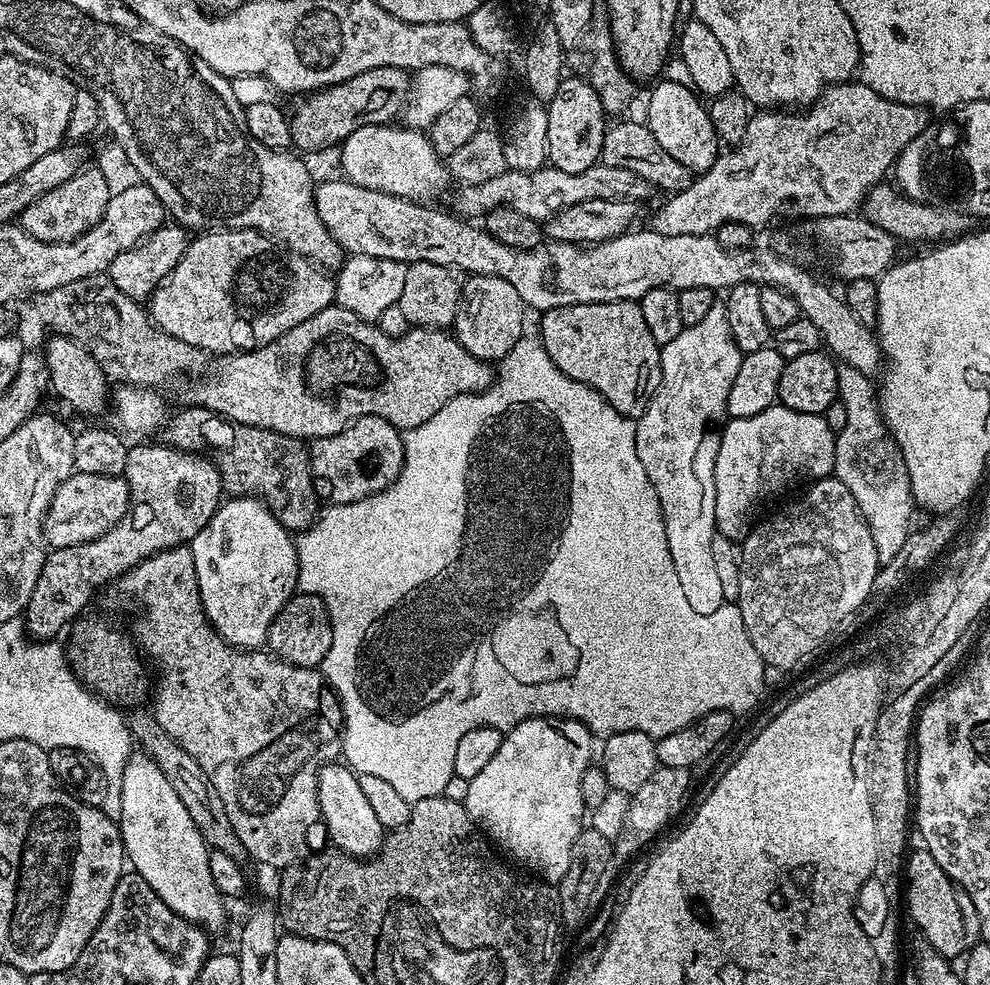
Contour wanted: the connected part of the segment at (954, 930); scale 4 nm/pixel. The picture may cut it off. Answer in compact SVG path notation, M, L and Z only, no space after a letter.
M919 850L907 857L906 860L906 892L908 888L908 908L906 904L906 916L916 923L916 928L921 932L923 943L929 944L938 954L955 958L963 957L970 941L966 936L965 927L962 926L961 911L957 903L957 885L934 862L934 858L926 850Z

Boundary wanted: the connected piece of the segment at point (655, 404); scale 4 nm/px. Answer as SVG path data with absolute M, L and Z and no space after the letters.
M723 303L710 306L702 322L684 327L674 342L663 345L660 365L662 374L658 390L654 398L650 398L650 406L646 406L646 410L635 421L638 462L642 462L642 470L646 470L646 478L650 478L658 494L666 526L666 542L670 546L670 558L674 558L678 582L682 582L682 594L686 594L686 602L690 602L690 610L694 610L694 614L714 614L714 610L726 602L712 557L714 538L718 535L714 514L714 466L718 458L722 425L728 416L730 386L734 386L738 366L742 366L742 353L730 334L730 322L726 322Z

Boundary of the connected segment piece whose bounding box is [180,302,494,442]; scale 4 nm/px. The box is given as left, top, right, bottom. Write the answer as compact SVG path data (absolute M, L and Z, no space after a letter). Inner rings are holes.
M332 303L329 308L298 322L294 330L286 330L274 342L249 352L233 352L219 357L209 376L192 380L180 392L181 405L214 410L233 424L258 426L278 434L297 436L311 442L338 434L348 424L363 416L381 416L395 428L407 430L422 426L446 402L467 392L483 392L494 383L494 368L489 361L474 358L463 348L451 331L439 328L409 327L406 334L390 338L366 320L359 320L350 310Z

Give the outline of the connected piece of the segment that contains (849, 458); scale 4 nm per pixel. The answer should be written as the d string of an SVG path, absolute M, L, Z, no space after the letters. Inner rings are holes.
M847 366L838 367L838 399L846 406L846 426L836 433L834 476L854 494L854 502L874 538L878 558L885 562L894 558L913 527L914 501L906 462L880 417L877 385L868 380L871 379L867 373Z

